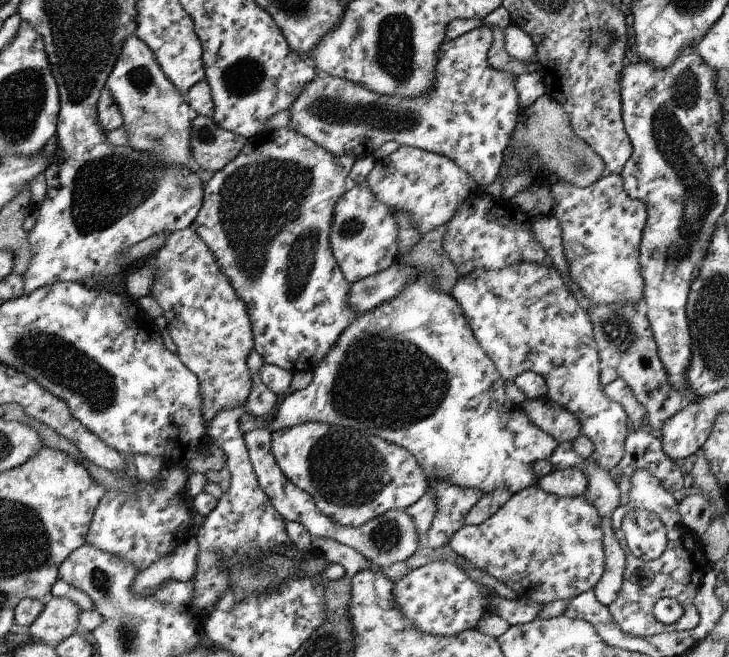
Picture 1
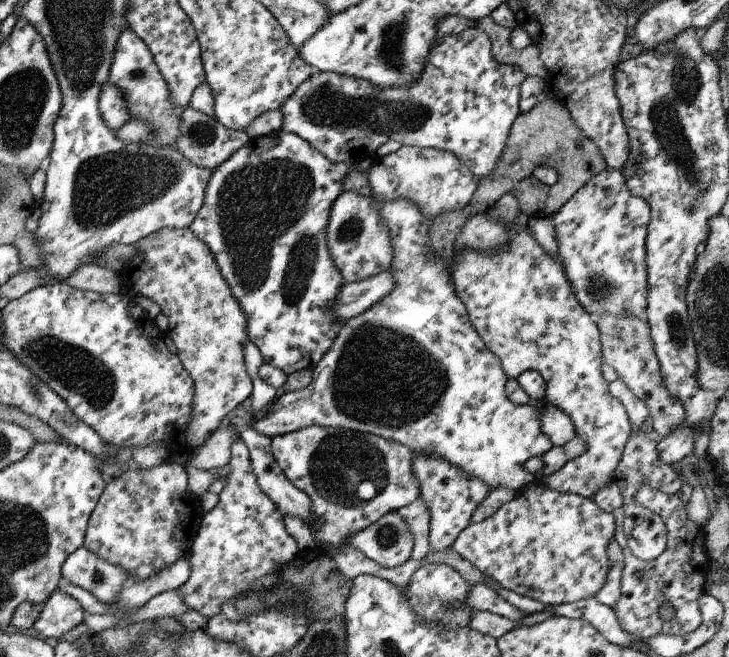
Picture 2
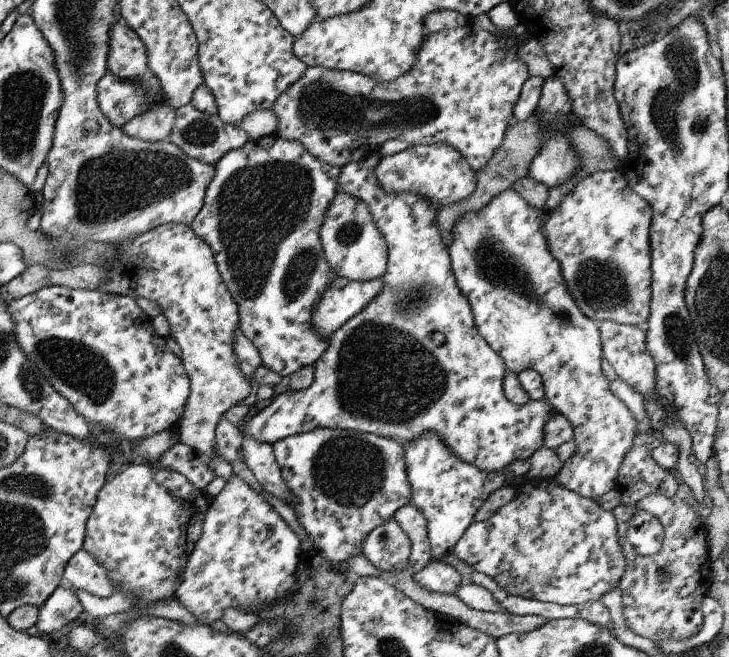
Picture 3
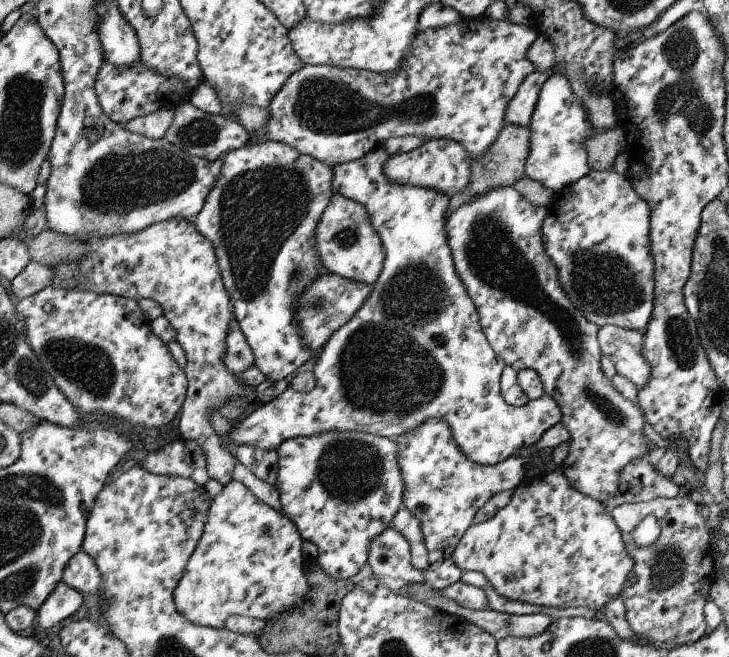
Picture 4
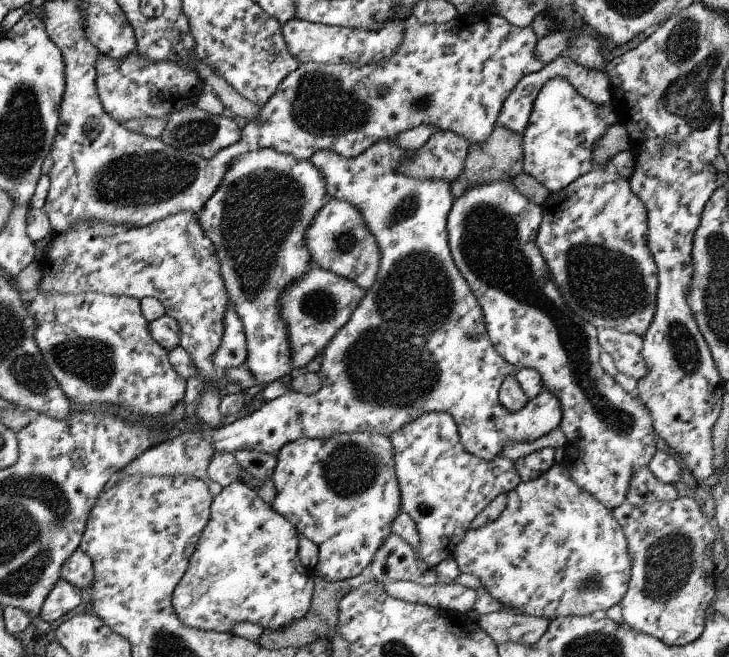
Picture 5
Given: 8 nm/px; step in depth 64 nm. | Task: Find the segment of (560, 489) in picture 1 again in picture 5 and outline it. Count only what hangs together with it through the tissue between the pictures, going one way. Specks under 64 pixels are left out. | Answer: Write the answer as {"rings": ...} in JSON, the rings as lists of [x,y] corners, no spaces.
{"rings":[[[491,181],[488,183],[479,183],[467,187],[463,194],[460,194],[453,202],[452,207],[446,216],[446,235],[447,244],[450,250],[453,264],[457,267],[460,275],[466,280],[468,287],[474,294],[476,301],[481,307],[486,333],[489,342],[494,346],[497,354],[504,358],[510,365],[514,366],[514,370],[518,371],[522,368],[534,368],[540,376],[543,388],[547,389],[560,404],[561,420],[557,428],[561,429],[565,437],[565,446],[562,452],[562,464],[568,470],[573,482],[576,482],[583,490],[586,490],[597,502],[605,505],[609,510],[613,510],[621,503],[625,502],[627,489],[630,488],[631,477],[634,476],[634,470],[638,467],[645,467],[658,451],[655,449],[655,435],[652,427],[652,420],[648,410],[643,403],[626,390],[623,390],[619,384],[610,377],[599,364],[598,356],[600,354],[600,346],[596,339],[597,329],[591,326],[587,321],[579,318],[561,298],[559,291],[555,288],[554,282],[548,277],[547,267],[544,265],[539,249],[535,246],[536,230],[541,222],[542,212],[540,205],[529,202],[515,187],[514,184],[507,181]]]}

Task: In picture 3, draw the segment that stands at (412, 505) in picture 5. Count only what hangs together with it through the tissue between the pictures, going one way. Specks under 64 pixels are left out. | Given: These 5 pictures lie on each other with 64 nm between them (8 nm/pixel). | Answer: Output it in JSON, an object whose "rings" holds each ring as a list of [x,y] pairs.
{"rings":[[[433,431],[422,432],[418,437],[410,441],[400,442],[403,449],[404,469],[407,482],[410,486],[410,499],[408,504],[414,506],[426,522],[425,532],[430,548],[431,560],[439,560],[444,555],[449,556],[453,545],[461,538],[465,529],[472,523],[475,511],[485,502],[485,499],[497,489],[504,486],[514,486],[512,483],[516,479],[523,479],[529,470],[529,462],[525,460],[516,460],[504,466],[501,470],[484,471],[475,465],[463,462],[457,458],[447,445]]]}

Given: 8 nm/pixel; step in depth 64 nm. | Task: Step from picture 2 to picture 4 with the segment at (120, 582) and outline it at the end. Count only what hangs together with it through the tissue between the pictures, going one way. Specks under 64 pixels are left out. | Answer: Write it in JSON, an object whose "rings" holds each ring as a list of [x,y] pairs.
{"rings":[[[79,550],[70,558],[62,570],[62,581],[80,593],[93,592],[93,596],[100,596],[102,578],[94,559],[86,551]]]}

